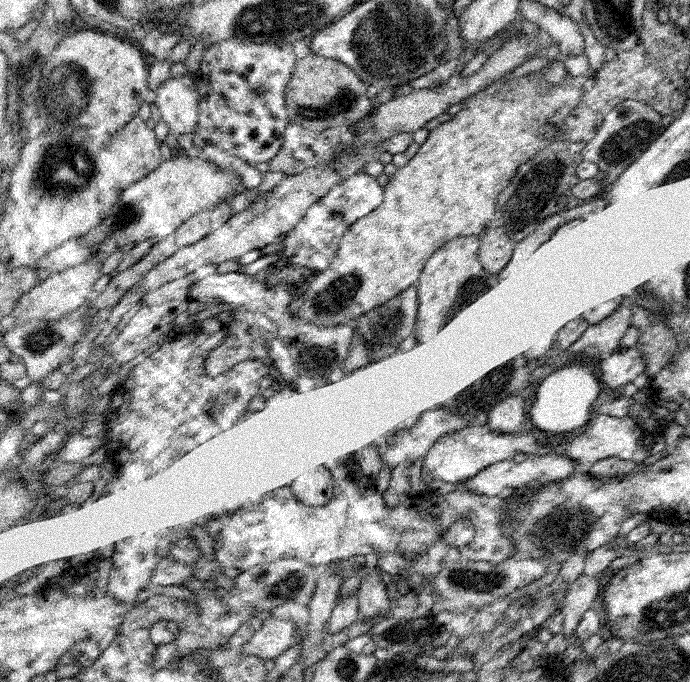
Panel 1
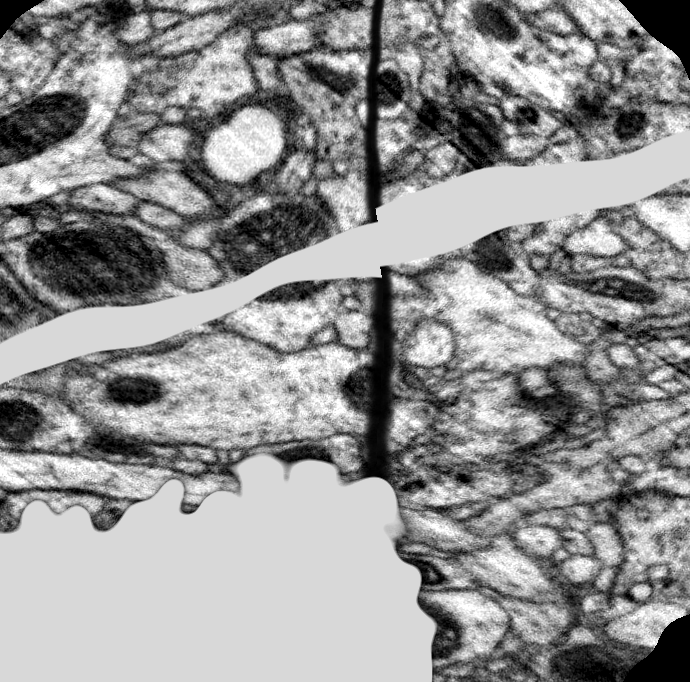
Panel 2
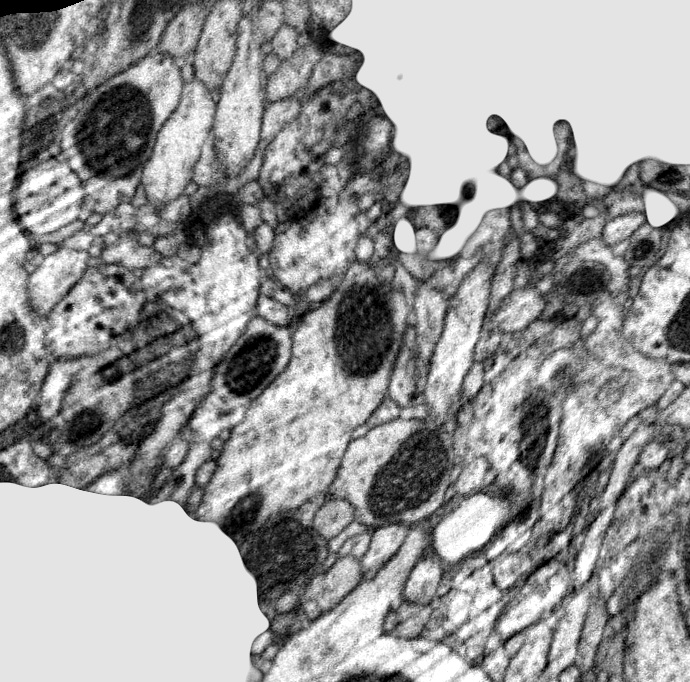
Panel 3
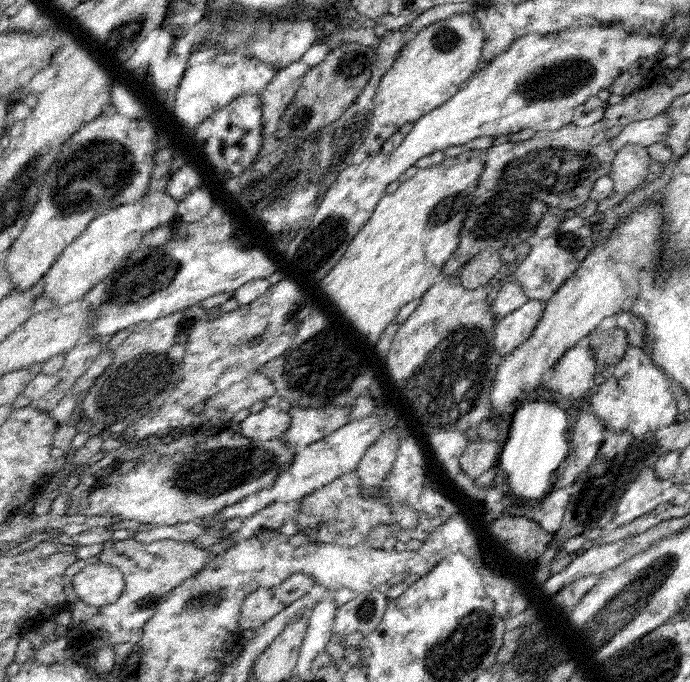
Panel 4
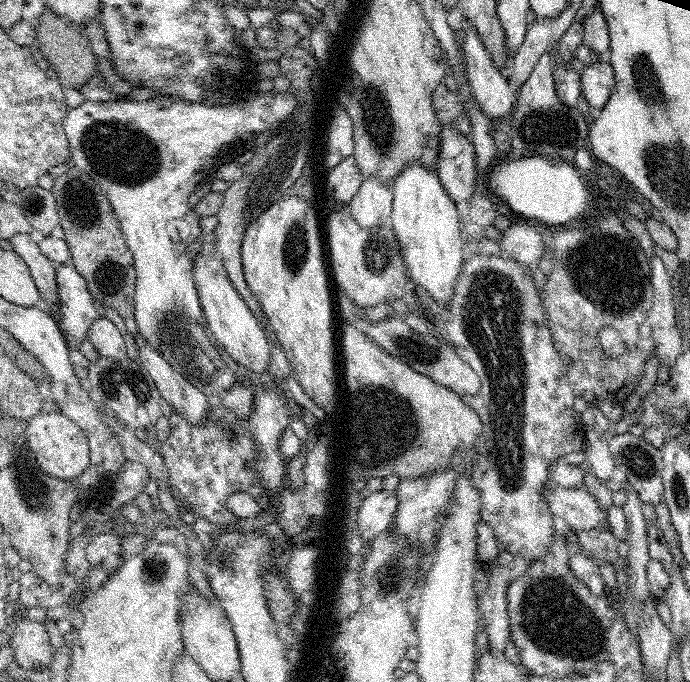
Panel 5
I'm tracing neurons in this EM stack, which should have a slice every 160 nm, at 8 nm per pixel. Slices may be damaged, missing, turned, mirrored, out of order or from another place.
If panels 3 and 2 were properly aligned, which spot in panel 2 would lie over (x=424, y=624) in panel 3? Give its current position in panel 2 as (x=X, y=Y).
(x=149, y=115)

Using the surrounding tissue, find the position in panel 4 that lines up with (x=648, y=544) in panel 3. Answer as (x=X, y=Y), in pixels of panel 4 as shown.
(x=604, y=612)

